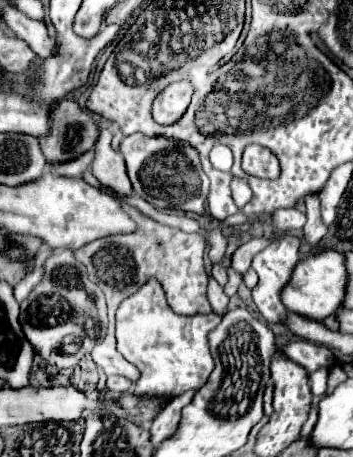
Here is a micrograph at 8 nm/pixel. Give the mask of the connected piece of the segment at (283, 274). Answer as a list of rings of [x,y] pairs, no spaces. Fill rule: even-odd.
[[[286,235],[252,259],[252,269],[260,277],[258,285],[252,289],[252,297],[270,325],[280,323],[280,317],[284,317],[286,313],[280,301],[280,289],[288,283],[294,265],[300,261],[298,249],[300,239],[294,235]]]

